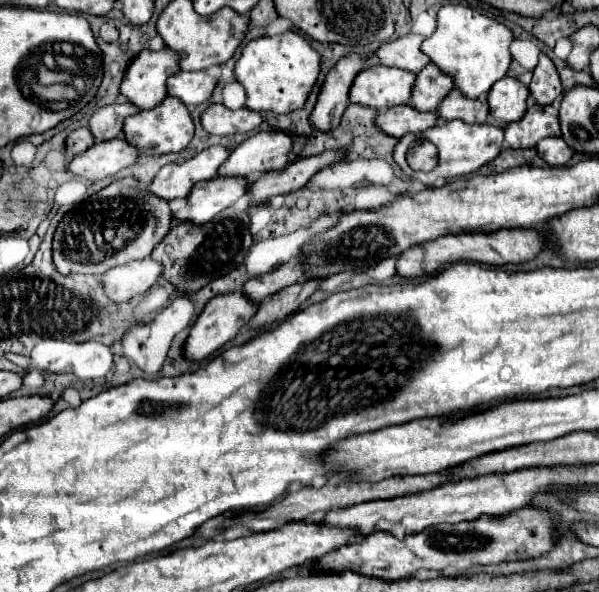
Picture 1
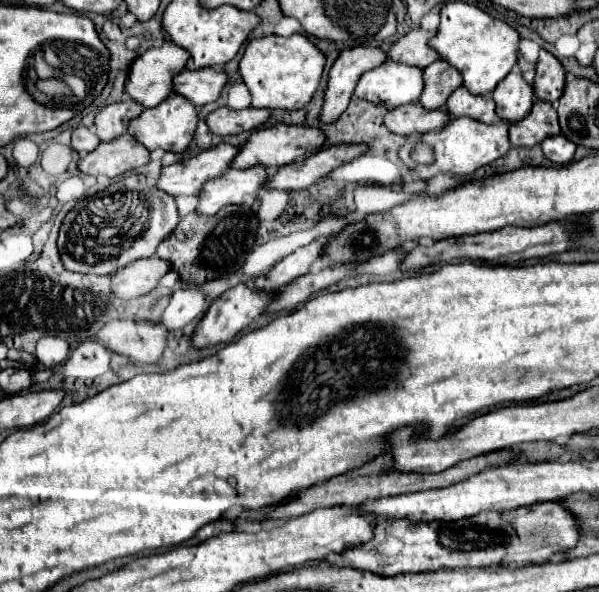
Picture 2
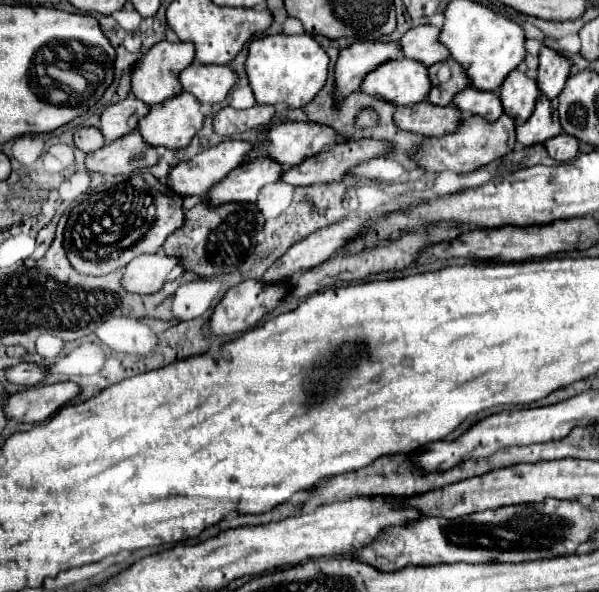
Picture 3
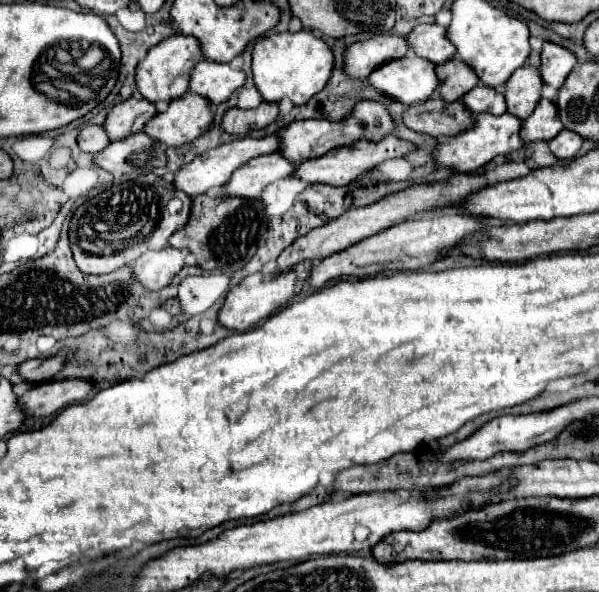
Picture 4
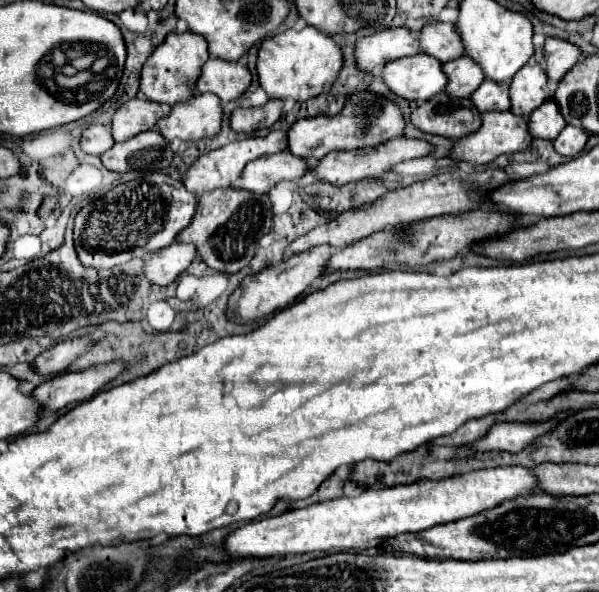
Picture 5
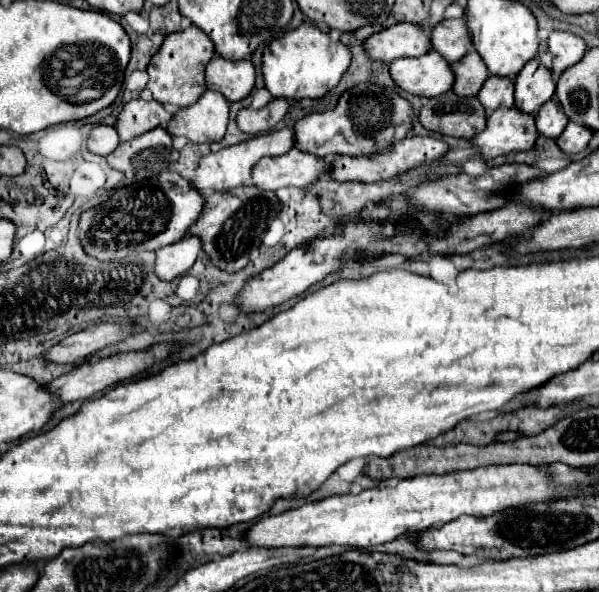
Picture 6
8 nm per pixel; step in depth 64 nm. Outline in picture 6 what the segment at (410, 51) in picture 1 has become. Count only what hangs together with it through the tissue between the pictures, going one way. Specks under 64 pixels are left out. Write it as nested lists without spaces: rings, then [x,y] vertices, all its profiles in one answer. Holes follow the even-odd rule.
[[[468,16],[442,20],[434,28],[430,28],[432,50],[440,52],[448,62],[460,60],[472,44],[472,36],[468,36]]]

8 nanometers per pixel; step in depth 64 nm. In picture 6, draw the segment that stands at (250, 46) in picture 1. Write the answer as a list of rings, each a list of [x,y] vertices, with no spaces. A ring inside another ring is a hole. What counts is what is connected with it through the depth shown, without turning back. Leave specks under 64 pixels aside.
[[[304,22],[300,28],[286,32],[282,38],[272,40],[264,48],[262,74],[266,88],[272,96],[280,98],[322,98],[326,92],[338,86],[340,78],[348,70],[352,54],[340,40],[332,40],[330,34],[318,26]]]

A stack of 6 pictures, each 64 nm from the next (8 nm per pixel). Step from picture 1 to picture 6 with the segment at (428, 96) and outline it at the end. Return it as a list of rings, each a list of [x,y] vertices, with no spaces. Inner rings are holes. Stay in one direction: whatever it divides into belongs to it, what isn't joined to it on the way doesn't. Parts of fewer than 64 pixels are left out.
[[[474,50],[468,52],[462,60],[454,62],[452,70],[456,74],[456,82],[452,90],[458,96],[476,96],[484,80],[490,76],[488,68],[484,68],[484,62],[480,60],[480,54],[476,54]]]

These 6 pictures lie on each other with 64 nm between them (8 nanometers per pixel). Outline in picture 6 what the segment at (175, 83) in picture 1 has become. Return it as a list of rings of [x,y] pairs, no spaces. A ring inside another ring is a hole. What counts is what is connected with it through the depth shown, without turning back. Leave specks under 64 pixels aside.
[[[214,56],[206,66],[206,86],[236,102],[246,98],[256,84],[256,70],[250,60],[224,60]]]

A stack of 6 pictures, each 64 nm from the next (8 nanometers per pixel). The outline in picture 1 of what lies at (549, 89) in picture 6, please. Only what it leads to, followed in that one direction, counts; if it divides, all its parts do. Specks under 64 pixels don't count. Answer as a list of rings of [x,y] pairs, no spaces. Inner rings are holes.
[[[506,76],[492,86],[492,92],[488,92],[490,112],[504,122],[516,122],[528,108],[528,96],[528,88],[518,78]]]

